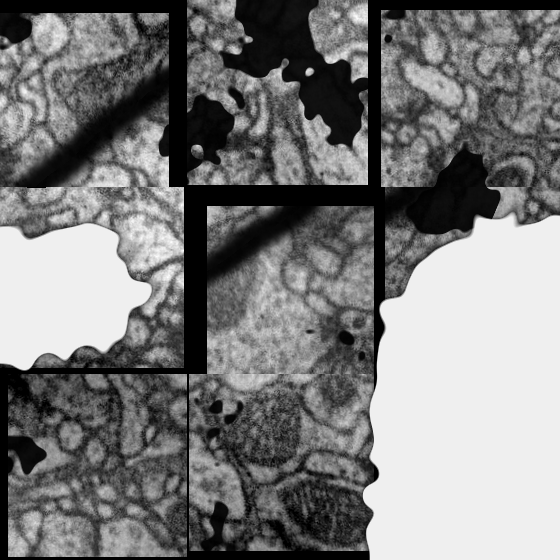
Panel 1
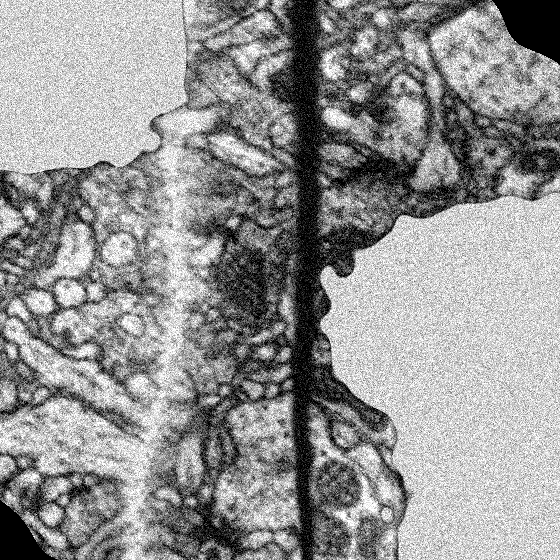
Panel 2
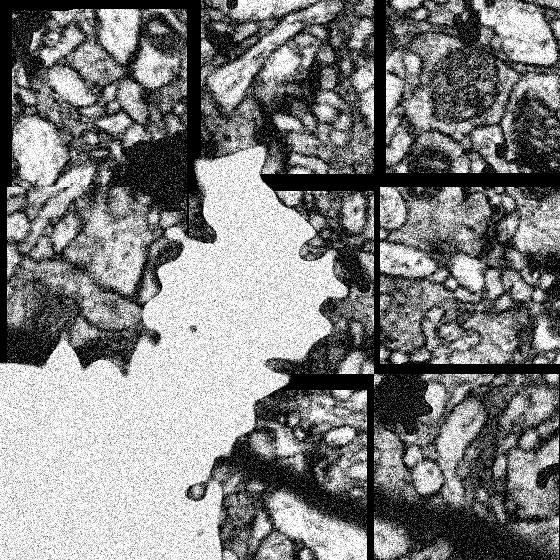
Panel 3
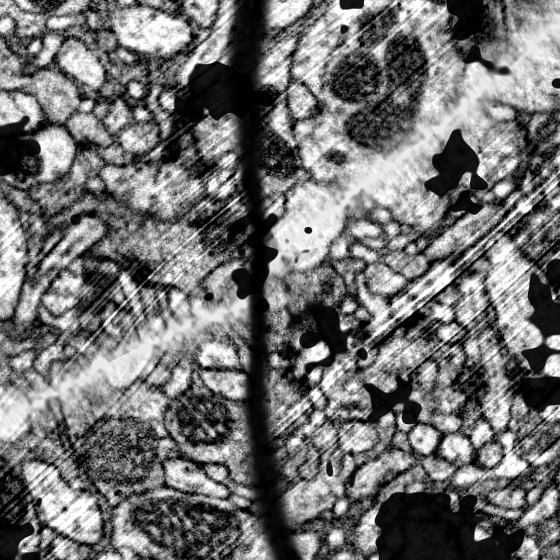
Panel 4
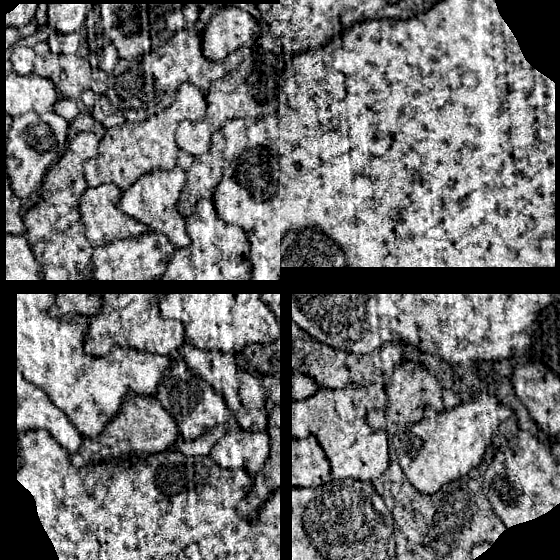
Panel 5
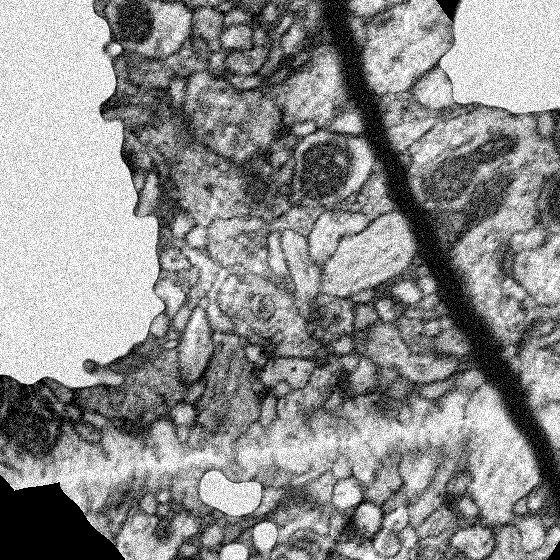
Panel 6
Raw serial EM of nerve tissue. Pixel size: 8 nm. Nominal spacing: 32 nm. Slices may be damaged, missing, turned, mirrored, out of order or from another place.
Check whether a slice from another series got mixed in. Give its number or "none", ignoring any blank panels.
5

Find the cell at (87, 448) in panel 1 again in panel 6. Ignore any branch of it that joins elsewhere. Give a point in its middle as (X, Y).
(368, 518)

